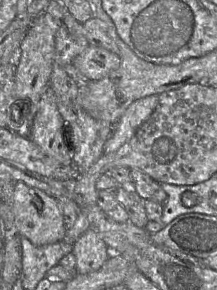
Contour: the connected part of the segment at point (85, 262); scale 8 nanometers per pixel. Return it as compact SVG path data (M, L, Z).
M89 228L74 243L73 254L78 274L98 271L111 255L110 249L95 230Z

